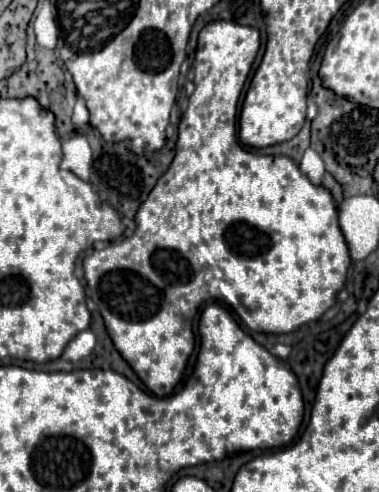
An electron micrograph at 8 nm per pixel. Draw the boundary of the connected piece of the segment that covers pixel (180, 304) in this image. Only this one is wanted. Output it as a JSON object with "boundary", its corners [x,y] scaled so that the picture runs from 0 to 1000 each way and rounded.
{"boundary":[[[573,41],[573,45],[551,45],[525,65],[525,89],[520,89],[515,134],[509,134],[515,138],[515,159],[509,159],[515,183],[499,195],[499,215],[483,228],[478,248],[472,248],[467,309],[446,337],[446,350],[435,350],[414,366],[414,374],[398,386],[398,394],[388,398],[388,407],[367,419],[367,427],[356,435],[361,463],[346,480],[325,484],[309,496],[282,496],[277,504],[251,504],[240,516],[230,516],[219,524],[219,549],[224,549],[230,581],[240,589],[240,606],[261,622],[261,634],[277,650],[277,667],[282,667],[309,715],[356,752],[356,760],[372,768],[372,776],[388,785],[388,793],[398,793],[409,805],[446,805],[456,797],[456,789],[467,785],[467,776],[478,772],[483,748],[515,707],[515,691],[509,691],[509,675],[504,675],[509,642],[520,638],[520,630],[536,618],[551,618],[551,614],[594,618],[625,634],[625,642],[646,654],[652,667],[678,671],[678,675],[747,679],[747,675],[773,675],[799,659],[842,650],[889,614],[884,602],[905,585],[910,565],[916,565],[916,545],[926,537],[926,524],[921,524],[921,504],[910,496],[900,463],[889,459],[889,423],[879,415],[873,394],[852,378],[826,378],[815,370],[815,362],[805,362],[805,354],[794,354],[794,346],[784,341],[784,333],[768,321],[668,313],[668,309],[641,305],[625,285],[625,207],[631,207],[641,171],[662,146],[678,102],[683,102],[683,61],[662,57],[662,53]]]}

